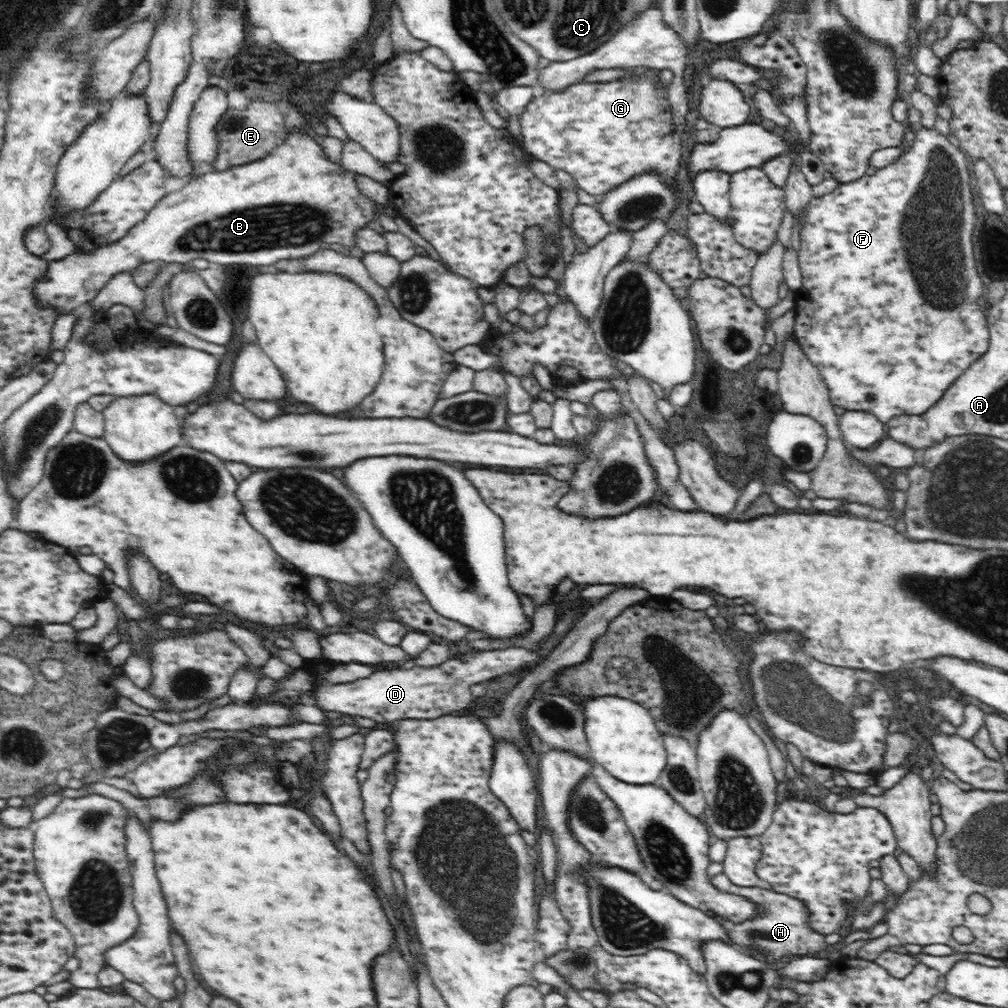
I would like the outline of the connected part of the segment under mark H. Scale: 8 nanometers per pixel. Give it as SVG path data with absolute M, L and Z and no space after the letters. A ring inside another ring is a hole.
M723 873L712 878L712 886L720 889L720 892L747 897L758 905L758 915L755 918L743 920L742 923L734 923L730 919L719 920L727 932L727 938L739 948L748 949L750 956L771 965L790 956L819 956L818 952L824 950L824 936L818 932L811 932L810 912L807 912L806 904L803 904L802 900L774 892L765 885L736 886Z

